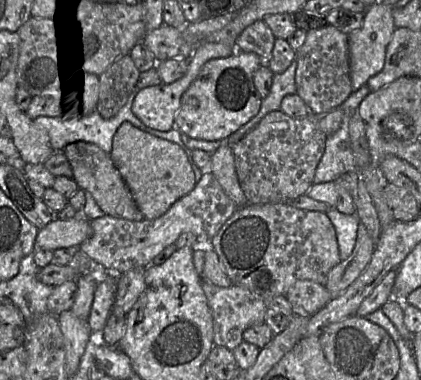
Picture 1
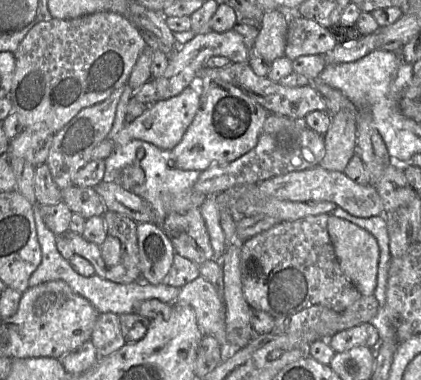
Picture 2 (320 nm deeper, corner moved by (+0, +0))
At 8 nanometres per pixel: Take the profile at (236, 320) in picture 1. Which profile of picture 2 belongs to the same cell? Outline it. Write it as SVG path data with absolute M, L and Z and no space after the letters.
M202 275L183 286L177 303L190 306L205 335L214 336L220 344L229 344L225 330L225 304L215 286Z

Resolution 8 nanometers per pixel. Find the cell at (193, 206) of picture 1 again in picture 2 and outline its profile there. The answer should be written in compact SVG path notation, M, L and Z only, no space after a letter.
M317 166L270 178L259 182L257 186L263 194L282 200L292 202L330 201L351 215L360 218L384 215L383 202L376 187L370 184L358 184L346 176L344 171L330 171Z

